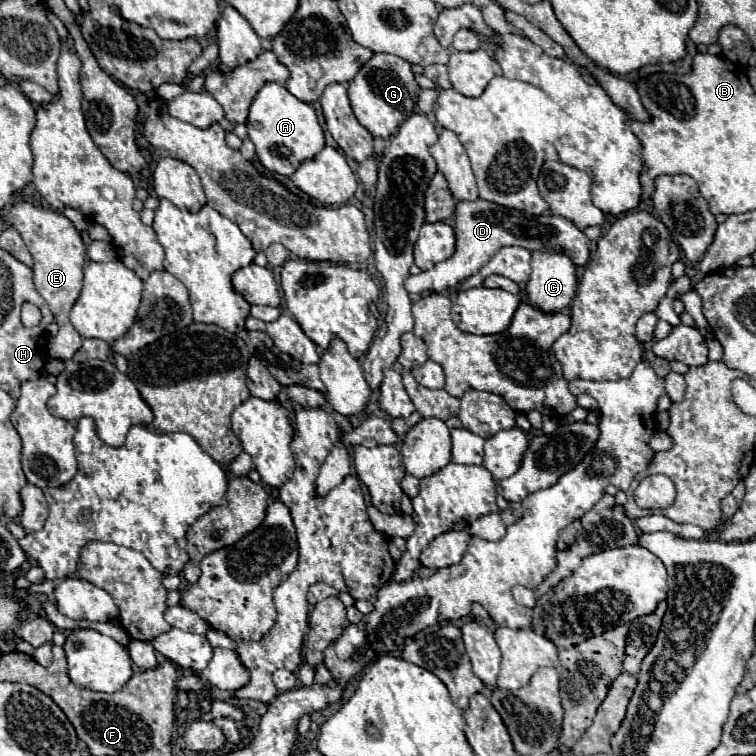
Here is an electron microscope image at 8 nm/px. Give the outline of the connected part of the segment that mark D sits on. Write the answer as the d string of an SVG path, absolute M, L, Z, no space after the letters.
M474 200L474 202L458 202L456 204L456 252L450 260L444 260L436 264L432 270L420 272L418 276L410 276L404 282L404 288L408 294L422 294L426 292L450 292L460 282L476 274L502 246L520 246L530 252L564 252L572 258L574 266L584 266L588 262L588 238L582 230L578 230L570 220L562 216L542 214L542 216L530 216L520 210L510 210L504 206L498 206L494 202L486 200Z

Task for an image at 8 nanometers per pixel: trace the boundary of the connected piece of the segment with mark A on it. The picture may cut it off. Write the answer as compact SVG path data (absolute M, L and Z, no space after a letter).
M268 82L256 94L248 114L248 138L254 142L260 164L276 174L290 176L304 162L324 148L324 132L310 104L294 98L282 84Z

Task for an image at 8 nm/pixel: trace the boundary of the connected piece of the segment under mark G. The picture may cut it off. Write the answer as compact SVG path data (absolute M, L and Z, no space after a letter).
M374 54L360 72L348 82L348 98L358 122L374 136L388 140L398 126L414 112L420 86L414 80L410 64L392 54Z

